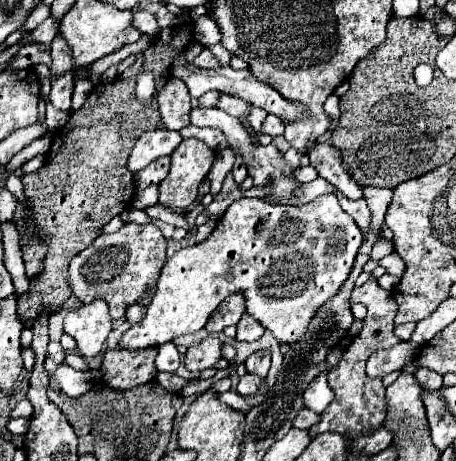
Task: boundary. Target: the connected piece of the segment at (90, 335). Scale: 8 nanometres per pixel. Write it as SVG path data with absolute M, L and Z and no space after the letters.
M105 301L81 305L65 317L65 333L77 341L77 349L83 357L95 357L101 353L109 331L111 317Z

